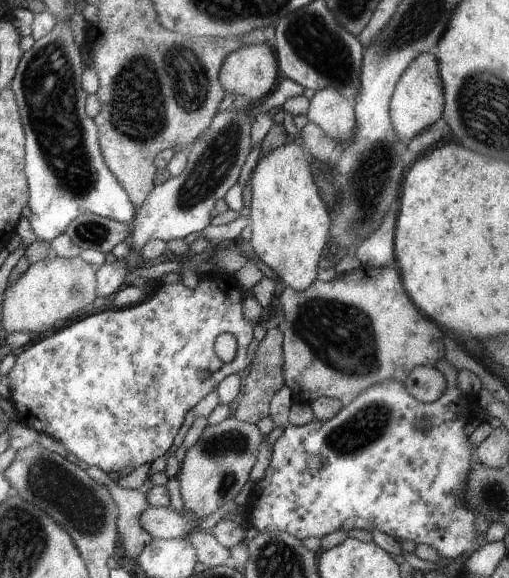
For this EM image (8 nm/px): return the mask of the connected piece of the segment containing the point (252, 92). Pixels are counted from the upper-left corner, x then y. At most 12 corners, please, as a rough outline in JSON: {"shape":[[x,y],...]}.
{"shape":[[265,43],[225,57],[223,91],[255,102],[273,89],[277,61]]}

